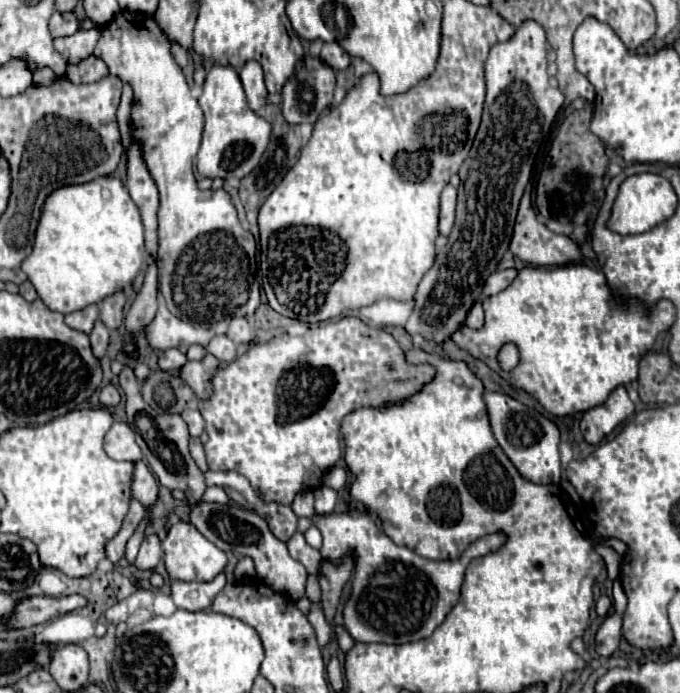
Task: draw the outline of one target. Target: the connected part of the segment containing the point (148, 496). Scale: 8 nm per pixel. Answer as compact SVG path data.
M143 460L135 462L131 490L133 490L133 498L137 498L147 506L153 506L157 500L157 480Z

